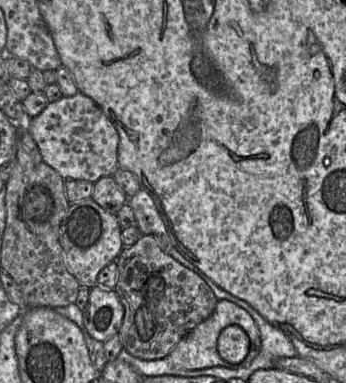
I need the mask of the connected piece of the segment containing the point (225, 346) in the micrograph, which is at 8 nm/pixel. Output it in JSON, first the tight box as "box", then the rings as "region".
{"box":[217,325,250,364],"region":[[[229,325],[219,334],[217,348],[220,356],[231,364],[239,364],[246,358],[250,347],[247,333],[238,325]]]}

